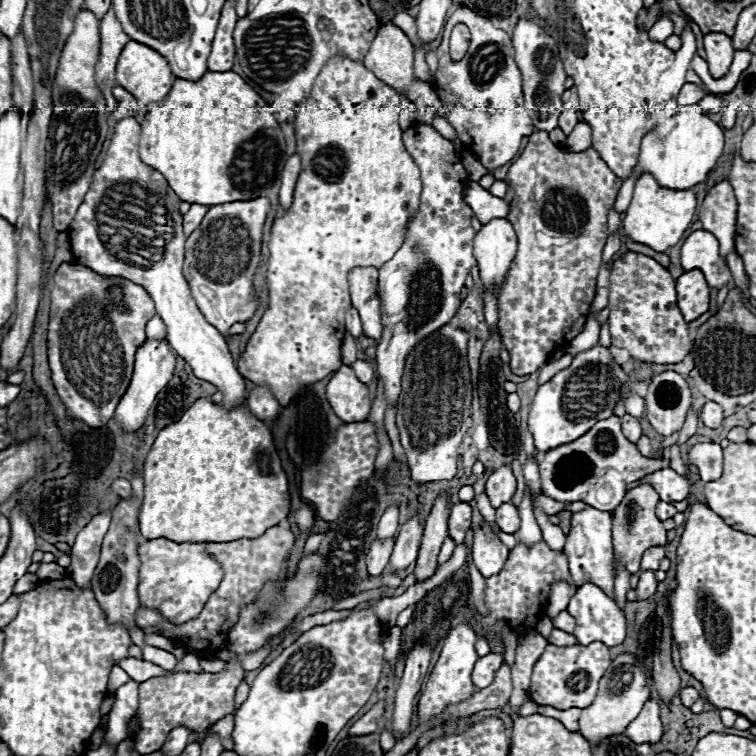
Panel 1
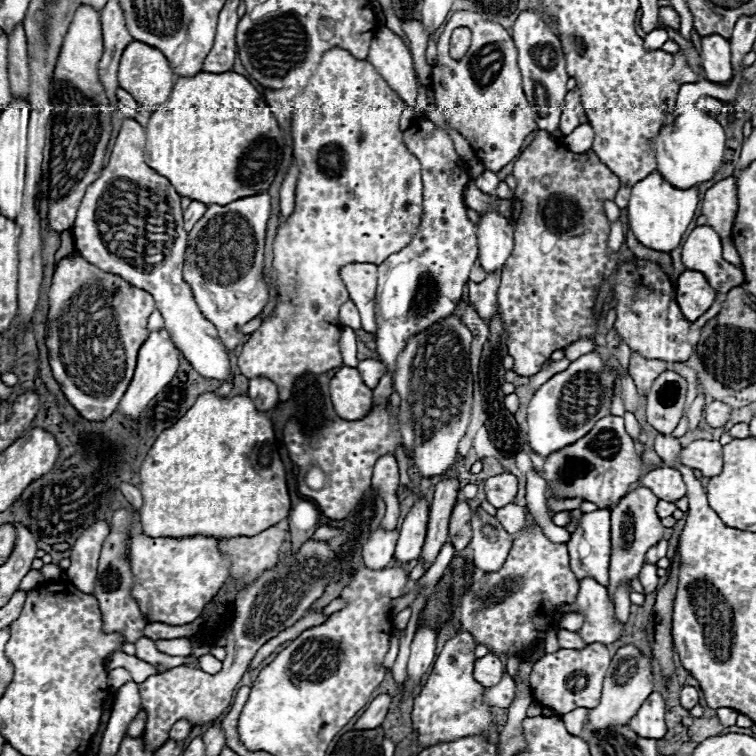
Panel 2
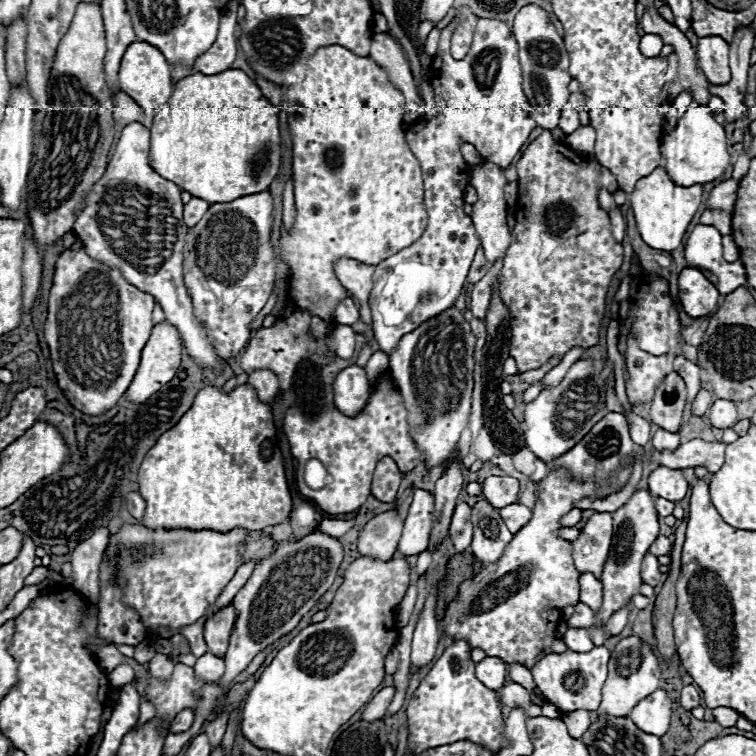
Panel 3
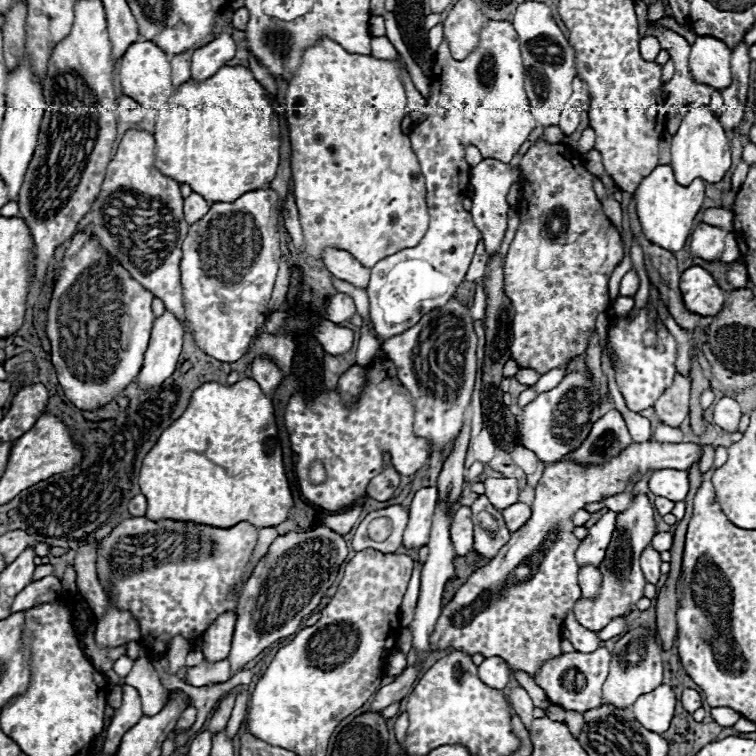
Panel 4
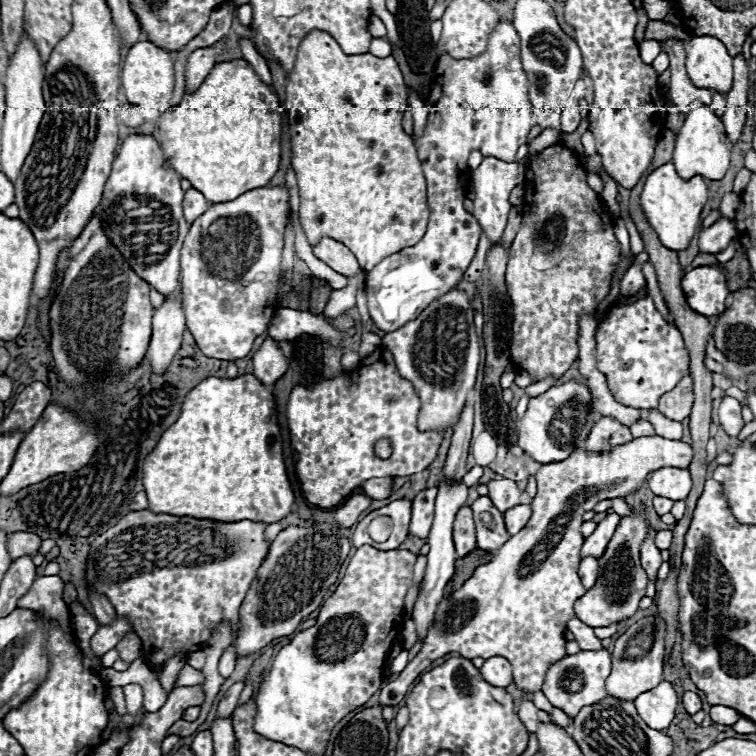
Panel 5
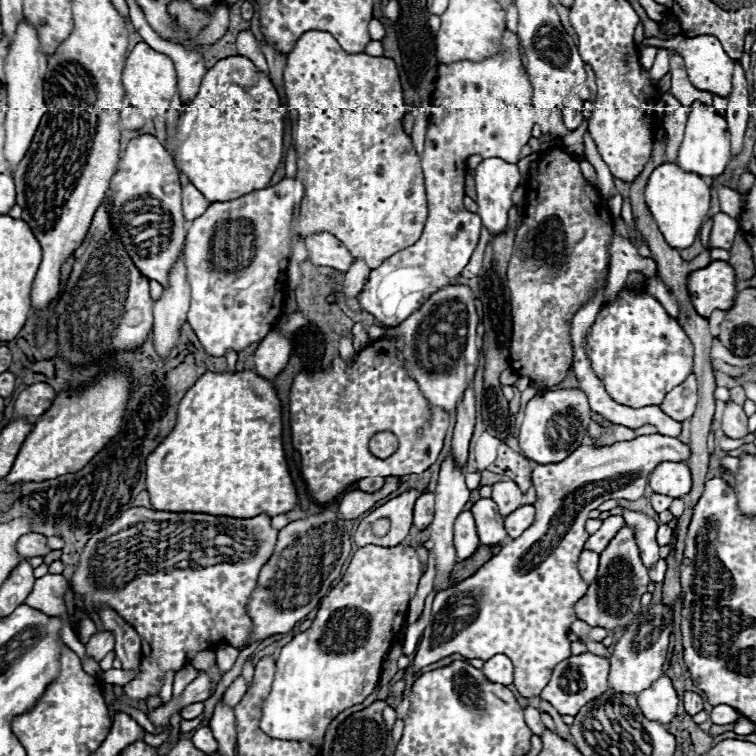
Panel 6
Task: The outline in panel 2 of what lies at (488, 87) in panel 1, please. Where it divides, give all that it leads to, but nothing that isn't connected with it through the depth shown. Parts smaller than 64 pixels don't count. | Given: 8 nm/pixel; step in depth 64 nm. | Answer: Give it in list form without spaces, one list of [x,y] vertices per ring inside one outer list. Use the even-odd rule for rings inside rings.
[[[460,10],[446,22],[438,40],[438,60],[432,68],[430,86],[446,124],[470,142],[476,156],[482,158],[484,166],[490,170],[502,170],[512,162],[520,154],[526,136],[536,130],[532,110],[522,92],[522,76],[516,64],[516,46],[512,36],[500,24],[486,20],[482,14]],[[458,26],[472,28],[472,46],[462,60],[454,60],[448,54],[450,34]],[[492,44],[494,52],[486,52],[492,50]]]

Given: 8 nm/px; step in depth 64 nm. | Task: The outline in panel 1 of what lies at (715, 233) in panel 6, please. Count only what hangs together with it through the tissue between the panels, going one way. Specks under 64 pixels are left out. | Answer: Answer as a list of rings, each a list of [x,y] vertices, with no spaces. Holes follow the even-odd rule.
[[[696,230],[686,238],[686,242],[682,244],[680,260],[686,272],[700,270],[706,276],[706,282],[710,288],[720,290],[734,282],[730,268],[720,256],[718,240],[708,230]]]

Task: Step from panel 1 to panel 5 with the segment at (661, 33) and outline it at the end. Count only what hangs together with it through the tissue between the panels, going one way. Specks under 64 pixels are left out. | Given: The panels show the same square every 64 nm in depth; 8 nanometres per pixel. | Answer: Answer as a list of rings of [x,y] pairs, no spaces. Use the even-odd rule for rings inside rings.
[[[644,40],[642,44],[640,44],[640,56],[642,56],[642,60],[644,60],[644,64],[652,64],[652,60],[660,54],[660,42],[656,42],[656,40]]]

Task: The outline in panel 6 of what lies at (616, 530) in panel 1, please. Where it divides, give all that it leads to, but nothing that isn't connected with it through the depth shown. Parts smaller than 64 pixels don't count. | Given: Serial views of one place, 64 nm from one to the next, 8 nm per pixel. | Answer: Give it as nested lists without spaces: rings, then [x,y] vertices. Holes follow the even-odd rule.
[[[624,526],[606,546],[606,550],[600,554],[600,568],[596,580],[588,586],[588,592],[584,598],[576,604],[576,614],[580,620],[584,620],[590,626],[608,628],[614,632],[616,628],[626,628],[636,614],[640,612],[640,598],[646,592],[646,586],[650,584],[648,570],[640,560],[638,546],[634,540],[634,530]]]

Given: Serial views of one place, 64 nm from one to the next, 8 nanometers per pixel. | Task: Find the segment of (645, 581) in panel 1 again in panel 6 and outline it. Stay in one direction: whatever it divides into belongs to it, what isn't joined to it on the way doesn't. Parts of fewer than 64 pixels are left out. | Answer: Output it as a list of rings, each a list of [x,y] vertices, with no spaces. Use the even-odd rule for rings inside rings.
[[[624,510],[624,520],[630,528],[634,528],[634,536],[636,536],[636,544],[640,548],[640,556],[642,562],[646,566],[652,566],[660,556],[658,556],[658,544],[656,544],[656,528],[658,522],[654,518],[650,518],[644,512],[634,512],[634,510]]]

